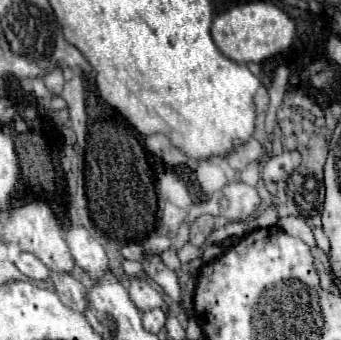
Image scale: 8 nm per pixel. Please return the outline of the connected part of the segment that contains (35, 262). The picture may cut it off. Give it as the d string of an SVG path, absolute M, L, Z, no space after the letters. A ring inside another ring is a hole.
M22 253L20 259L16 261L16 267L30 279L48 279L48 271L50 271L40 259L36 259L30 253Z

